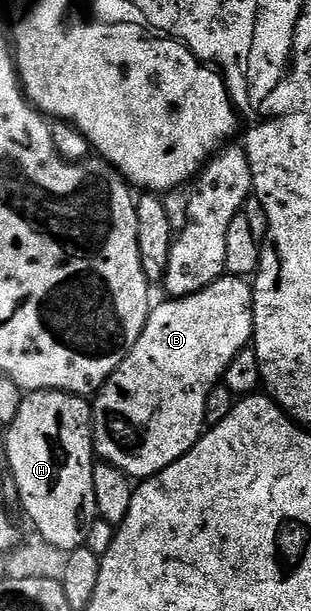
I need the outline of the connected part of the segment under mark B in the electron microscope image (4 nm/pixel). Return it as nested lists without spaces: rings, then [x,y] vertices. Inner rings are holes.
[[[226,273],[211,285],[207,285],[207,289],[199,289],[199,293],[188,295],[182,299],[166,298],[164,302],[159,304],[158,307],[156,304],[150,310],[147,325],[143,325],[143,333],[139,333],[139,341],[135,341],[135,345],[131,345],[127,357],[123,357],[123,361],[115,369],[115,373],[109,375],[109,380],[102,385],[100,391],[96,392],[91,403],[93,409],[93,449],[96,458],[102,463],[111,464],[112,467],[119,469],[134,481],[150,479],[163,469],[167,469],[167,465],[179,461],[179,457],[187,454],[201,440],[201,436],[207,427],[205,410],[207,409],[207,397],[211,393],[211,389],[224,380],[227,365],[231,365],[231,361],[235,361],[235,357],[242,349],[250,346],[253,338],[253,289],[244,278]]]

